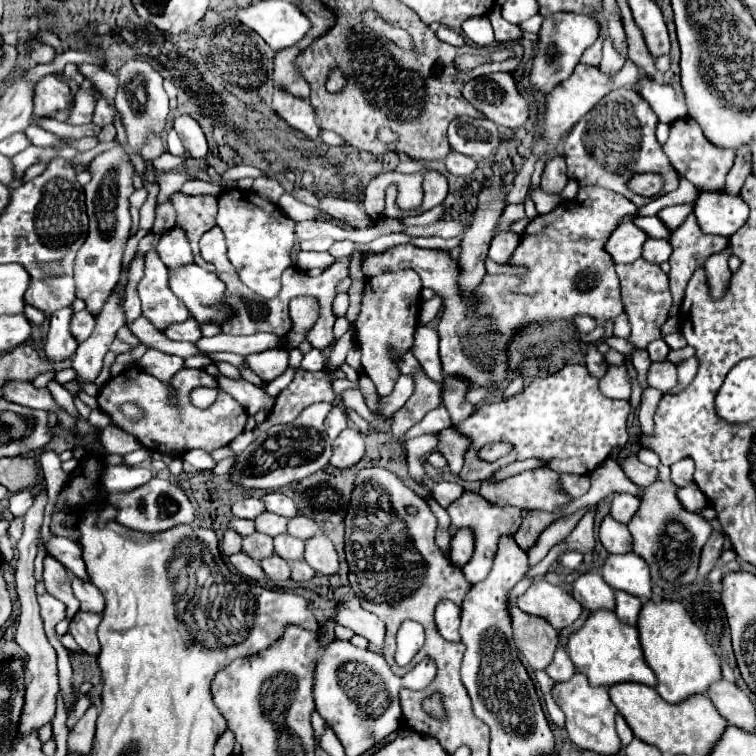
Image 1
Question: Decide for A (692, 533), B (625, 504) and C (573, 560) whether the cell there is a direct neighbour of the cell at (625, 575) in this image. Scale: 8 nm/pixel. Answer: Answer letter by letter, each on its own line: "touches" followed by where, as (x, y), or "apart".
A: touches (646, 563)
B: apart
C: apart

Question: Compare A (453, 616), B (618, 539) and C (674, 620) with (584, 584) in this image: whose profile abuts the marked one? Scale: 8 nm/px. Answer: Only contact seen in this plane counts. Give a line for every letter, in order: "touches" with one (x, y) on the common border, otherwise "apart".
A: apart
B: apart
C: apart

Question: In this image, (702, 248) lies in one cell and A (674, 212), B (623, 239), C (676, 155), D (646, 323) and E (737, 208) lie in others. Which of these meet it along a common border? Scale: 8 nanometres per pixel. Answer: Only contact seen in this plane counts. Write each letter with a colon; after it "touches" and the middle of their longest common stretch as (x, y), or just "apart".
A: touches (683, 221)
B: apart
C: apart
D: touches (669, 288)
E: touches (705, 231)

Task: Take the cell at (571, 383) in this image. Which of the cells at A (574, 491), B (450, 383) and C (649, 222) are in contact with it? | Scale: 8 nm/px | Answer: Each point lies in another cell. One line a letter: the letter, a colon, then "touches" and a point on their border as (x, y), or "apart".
A: touches (574, 474)
B: touches (465, 417)
C: apart

